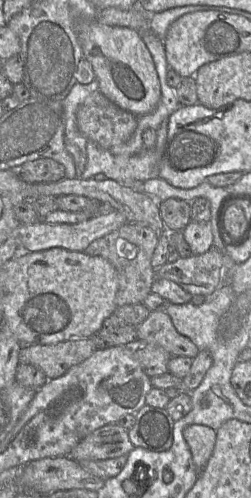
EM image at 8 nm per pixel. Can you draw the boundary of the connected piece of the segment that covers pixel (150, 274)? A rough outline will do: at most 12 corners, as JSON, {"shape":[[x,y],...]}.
{"shape":[[127,222],[84,250],[119,281],[117,307],[142,303],[159,235]]}

